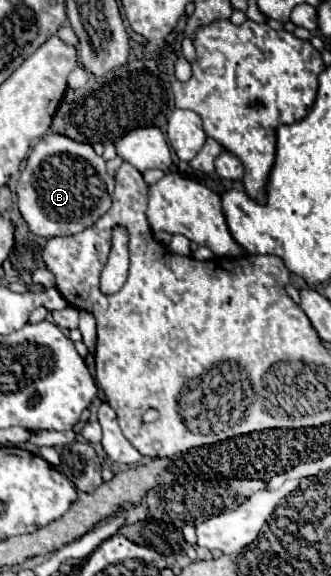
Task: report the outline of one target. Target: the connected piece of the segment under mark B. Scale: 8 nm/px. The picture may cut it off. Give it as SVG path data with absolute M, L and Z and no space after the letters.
M46 133L30 151L26 169L22 171L16 195L18 195L18 209L22 219L28 223L30 231L40 237L56 237L56 235L76 235L86 227L92 227L112 205L112 191L114 191L114 177L106 173L104 159L94 153L92 145L78 143L58 133Z

